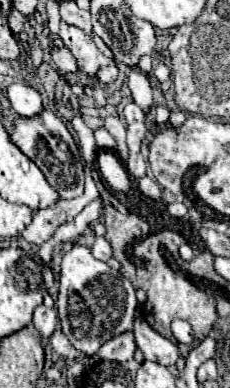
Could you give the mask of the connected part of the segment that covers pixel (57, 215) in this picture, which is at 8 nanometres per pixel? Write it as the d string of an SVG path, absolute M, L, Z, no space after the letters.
M87 164L84 167L85 172L85 188L84 193L77 199L69 201L59 201L55 207L47 207L47 209L39 209L33 213L33 221L31 225L27 225L21 233L21 237L31 243L31 245L43 245L45 241L49 241L55 233L55 229L65 223L71 221L81 212L81 209L99 199L99 191L97 191L96 183L91 175L93 164Z

